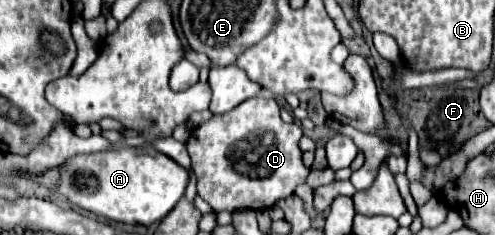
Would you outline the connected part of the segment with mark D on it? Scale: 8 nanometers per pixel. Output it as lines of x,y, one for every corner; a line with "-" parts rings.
251,97
239,103
235,109
213,115
209,123
201,123
191,131
187,139
187,151
197,175
197,193
213,207
213,211
239,211
239,209
269,209
277,201
289,197
299,183
305,181
309,169
301,161
301,127
297,123
285,123
279,115
279,105
273,97

